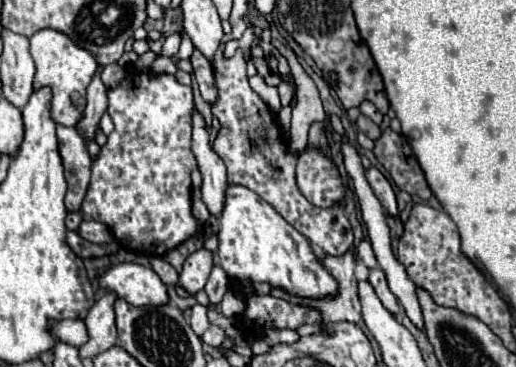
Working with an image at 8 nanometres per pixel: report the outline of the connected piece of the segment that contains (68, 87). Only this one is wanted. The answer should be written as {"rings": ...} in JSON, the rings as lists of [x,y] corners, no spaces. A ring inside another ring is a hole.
{"rings":[[[43,29],[31,37],[31,57],[37,67],[33,89],[35,91],[41,87],[51,89],[53,121],[65,127],[77,127],[77,123],[81,121],[81,113],[85,109],[85,89],[97,71],[95,57],[89,51],[77,47],[65,33],[53,29]]]}

